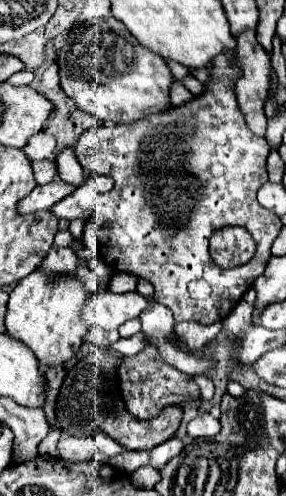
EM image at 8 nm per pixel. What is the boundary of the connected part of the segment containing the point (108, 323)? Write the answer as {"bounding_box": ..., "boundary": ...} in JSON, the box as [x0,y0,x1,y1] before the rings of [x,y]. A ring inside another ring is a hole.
{"bounding_box":[82,291,154,331],"boundary":[[[98,291],[92,295],[90,305],[84,309],[82,319],[88,327],[100,327],[106,331],[118,329],[128,319],[138,317],[152,305],[154,299],[146,299],[138,291],[132,293],[112,293],[112,291]]]}

